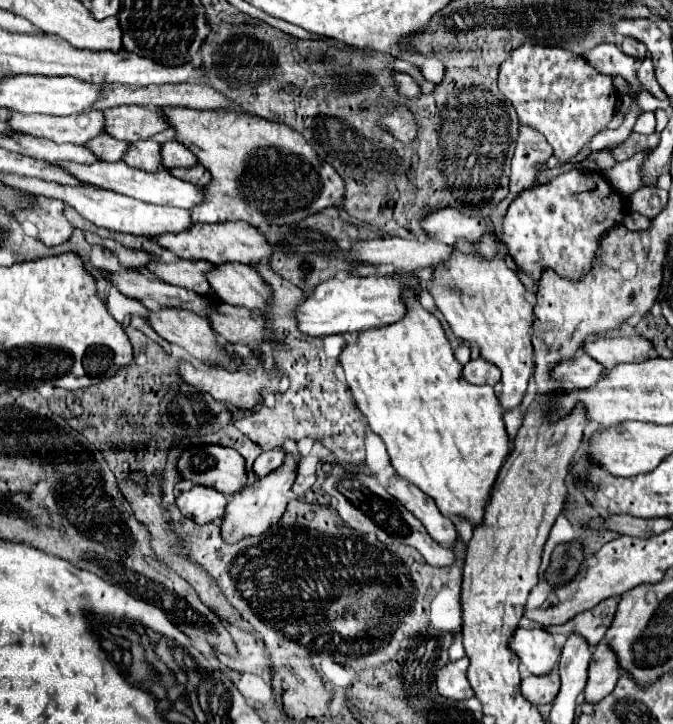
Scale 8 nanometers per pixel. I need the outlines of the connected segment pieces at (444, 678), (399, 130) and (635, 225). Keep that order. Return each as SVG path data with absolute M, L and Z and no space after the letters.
M464 656L458 662L450 662L436 674L438 692L448 700L468 700L474 696L474 690L466 678L468 672L468 658Z
M396 104L394 110L386 118L382 118L382 126L386 126L404 144L412 142L416 136L416 122L408 108L402 104Z
M628 214L628 218L624 220L624 226L628 228L628 230L644 230L644 228L648 228L650 226L650 220L646 218L646 216L642 216L642 214Z

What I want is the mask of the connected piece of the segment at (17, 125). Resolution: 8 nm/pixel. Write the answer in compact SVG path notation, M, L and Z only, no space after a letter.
M88 110L84 114L72 114L72 116L12 114L10 128L22 134L48 138L58 144L64 144L64 142L86 144L92 138L104 134L104 112Z

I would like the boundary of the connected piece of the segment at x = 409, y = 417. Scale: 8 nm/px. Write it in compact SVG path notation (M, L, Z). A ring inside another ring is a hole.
M412 294L406 296L406 304L408 312L400 322L364 330L360 332L358 342L344 346L340 364L346 374L346 384L350 386L358 408L368 416L372 432L386 444L396 472L432 496L444 516L462 518L472 526L478 526L484 520L484 510L498 472L510 454L502 406L492 386L472 386L462 378L462 366L452 354L452 346L440 322L426 312Z

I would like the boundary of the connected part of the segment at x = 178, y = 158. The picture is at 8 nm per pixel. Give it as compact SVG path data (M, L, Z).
M164 142L162 144L162 158L164 158L164 166L168 168L192 168L198 166L196 164L196 156L182 146L182 142Z

